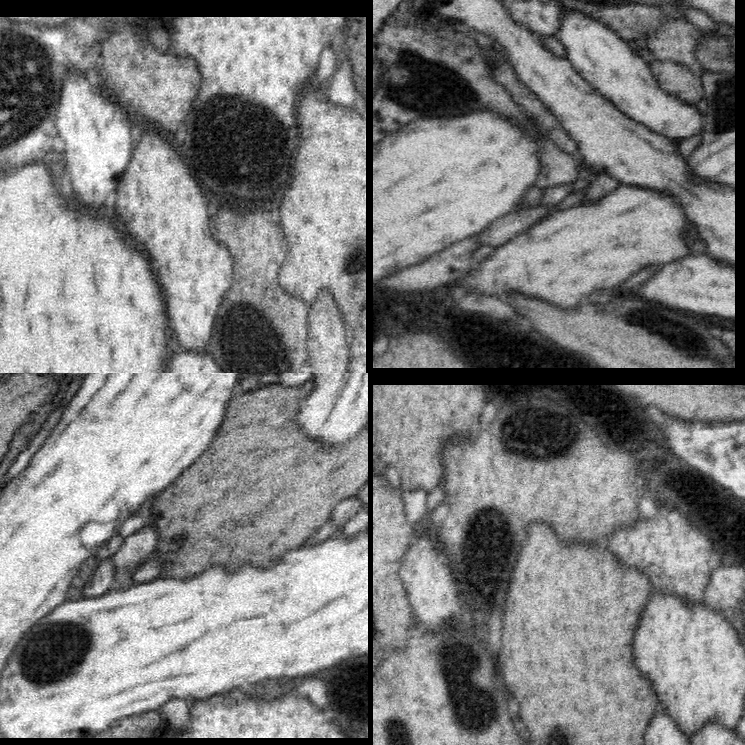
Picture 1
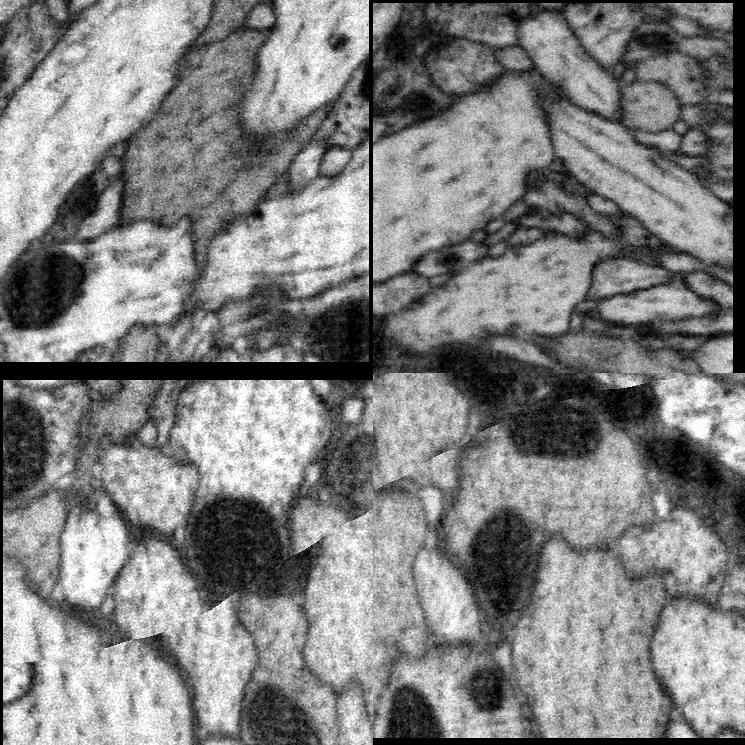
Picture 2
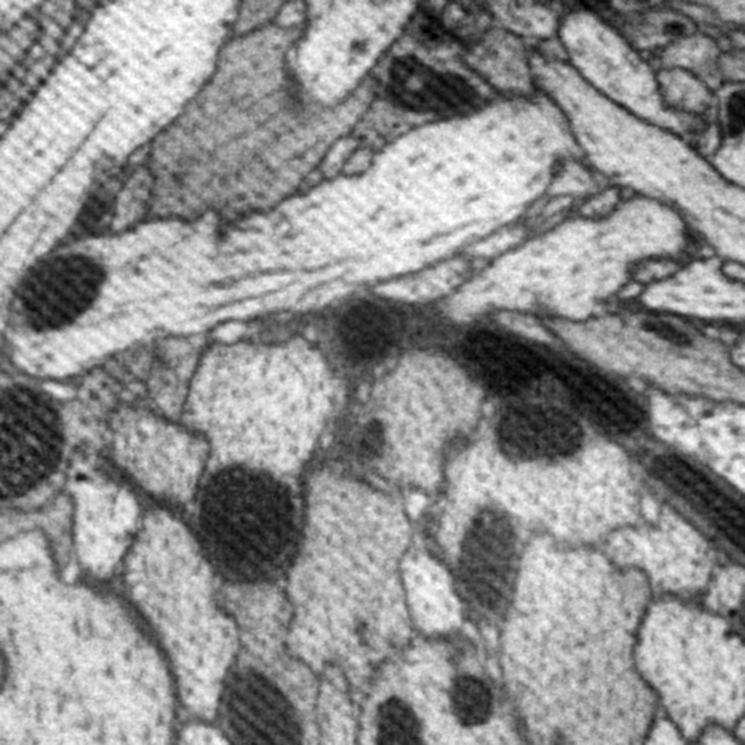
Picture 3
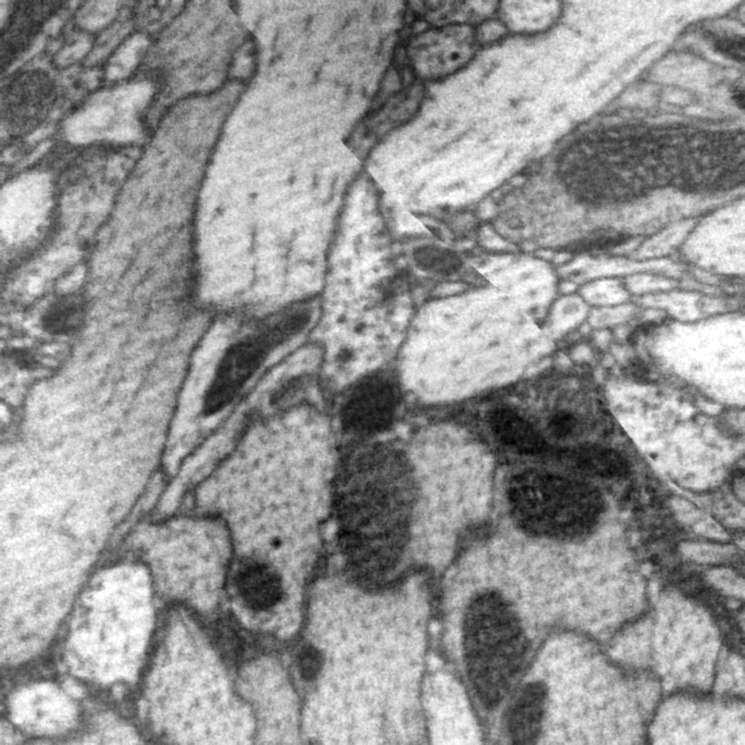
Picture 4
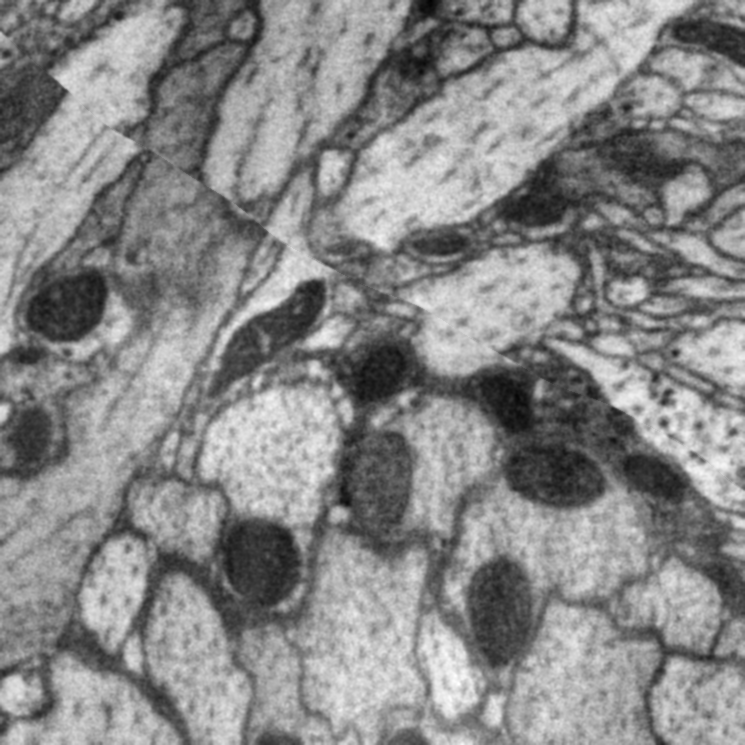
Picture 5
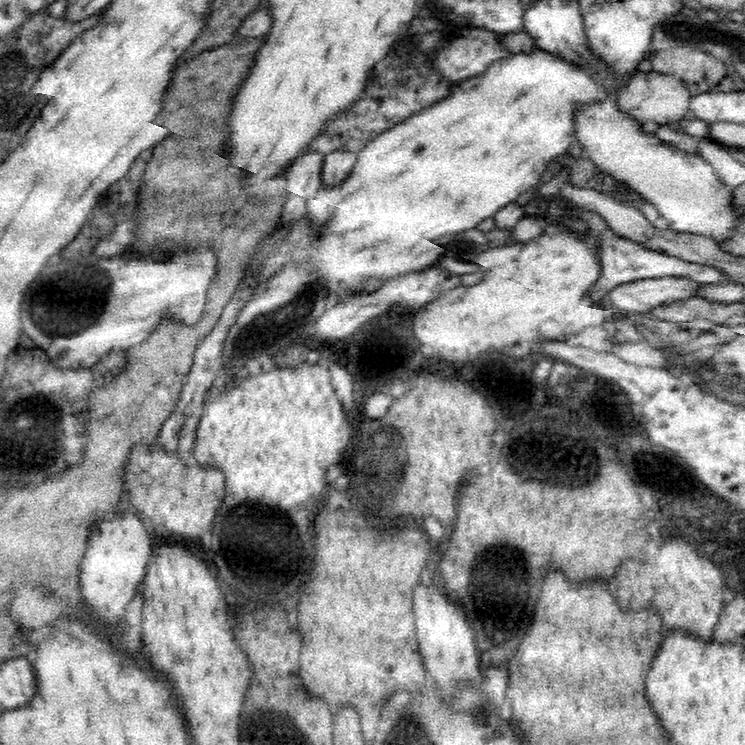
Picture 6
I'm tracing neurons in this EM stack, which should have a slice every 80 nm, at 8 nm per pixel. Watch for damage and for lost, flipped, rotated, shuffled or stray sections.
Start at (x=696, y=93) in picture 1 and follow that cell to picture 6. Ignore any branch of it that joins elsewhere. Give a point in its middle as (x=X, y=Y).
(x=658, y=98)

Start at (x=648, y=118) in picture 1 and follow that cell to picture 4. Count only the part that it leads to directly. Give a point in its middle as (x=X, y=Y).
(x=528, y=7)

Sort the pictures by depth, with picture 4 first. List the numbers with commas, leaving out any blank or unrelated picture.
4, 5, 6, 2, 3, 1

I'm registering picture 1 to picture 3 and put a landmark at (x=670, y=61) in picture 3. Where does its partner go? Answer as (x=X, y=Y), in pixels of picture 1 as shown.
(x=659, y=56)

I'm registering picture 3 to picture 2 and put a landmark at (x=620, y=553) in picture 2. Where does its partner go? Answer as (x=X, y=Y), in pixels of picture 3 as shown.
(x=606, y=567)

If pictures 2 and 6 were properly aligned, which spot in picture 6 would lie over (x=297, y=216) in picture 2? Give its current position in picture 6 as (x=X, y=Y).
(x=326, y=224)

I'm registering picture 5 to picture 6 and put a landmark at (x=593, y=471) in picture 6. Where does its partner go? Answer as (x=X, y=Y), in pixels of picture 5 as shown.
(x=594, y=475)

